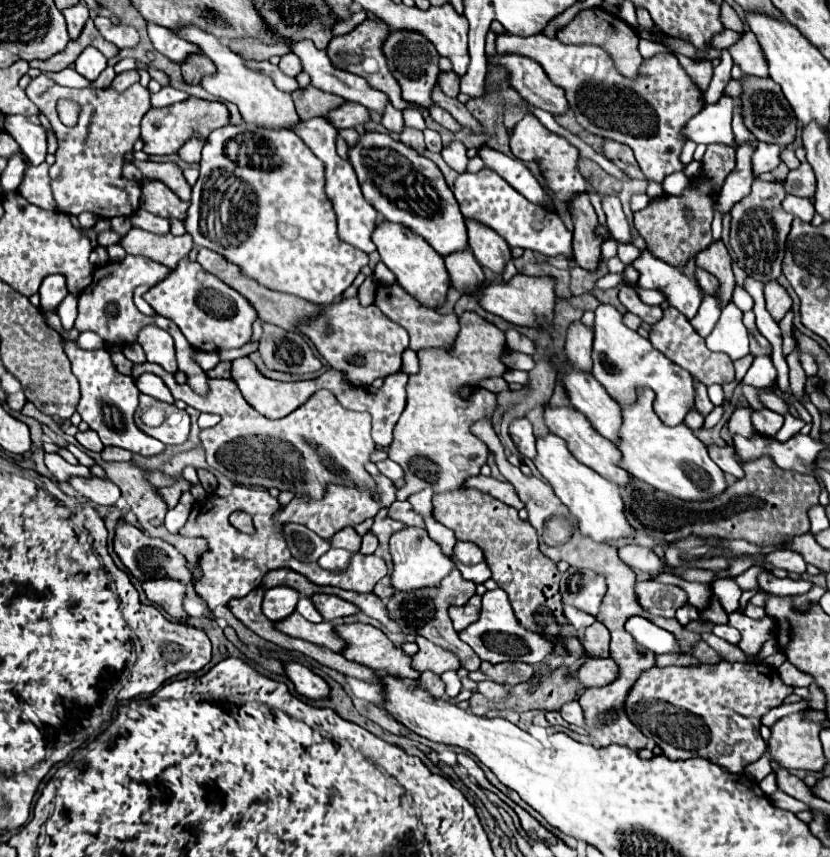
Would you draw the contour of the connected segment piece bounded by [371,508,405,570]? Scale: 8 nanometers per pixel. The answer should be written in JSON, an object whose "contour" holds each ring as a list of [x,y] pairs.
{"contour":[[[381,508],[381,512],[377,512],[377,516],[373,518],[371,532],[379,540],[379,548],[375,550],[375,554],[387,562],[389,570],[393,570],[393,562],[391,562],[391,556],[389,556],[389,538],[391,538],[393,532],[397,532],[401,528],[405,528],[405,524],[389,518],[389,510],[387,508]]]}

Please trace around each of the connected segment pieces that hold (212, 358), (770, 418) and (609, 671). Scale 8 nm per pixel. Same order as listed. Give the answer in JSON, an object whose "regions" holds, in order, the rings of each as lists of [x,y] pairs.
{"regions":[[[[199,352],[197,354],[197,362],[201,364],[203,370],[211,370],[221,362],[221,358],[219,358],[217,352]]],[[[771,410],[753,412],[751,420],[753,420],[753,426],[757,428],[757,432],[761,432],[765,436],[775,436],[783,426],[783,416],[777,412],[771,412]]],[[[589,656],[583,662],[583,672],[577,672],[577,680],[589,688],[589,686],[605,686],[617,678],[617,664],[613,664],[613,658],[595,658]]]]}

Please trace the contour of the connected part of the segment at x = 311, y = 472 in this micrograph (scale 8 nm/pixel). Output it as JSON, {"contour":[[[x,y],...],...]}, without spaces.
{"contour":[[[141,362],[141,364],[133,364],[131,368],[133,378],[139,378],[145,372],[157,374],[165,382],[165,386],[171,390],[175,400],[183,400],[185,404],[197,408],[199,412],[219,414],[221,421],[213,428],[201,430],[199,438],[207,452],[207,464],[227,474],[237,484],[277,488],[281,492],[289,490],[295,496],[309,496],[313,500],[317,498],[321,500],[321,496],[325,494],[325,484],[369,484],[369,488],[373,488],[373,476],[365,470],[365,464],[369,462],[369,456],[375,450],[375,442],[371,438],[371,416],[367,412],[345,410],[329,390],[317,390],[301,408],[293,410],[285,418],[267,420],[253,406],[247,404],[247,400],[241,396],[241,390],[237,388],[233,380],[225,380],[225,378],[211,380],[209,396],[199,396],[187,384],[177,384],[173,374],[163,370],[159,364]]]}

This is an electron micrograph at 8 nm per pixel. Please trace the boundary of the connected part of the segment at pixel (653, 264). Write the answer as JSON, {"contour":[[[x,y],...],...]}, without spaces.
{"contour":[[[647,248],[641,250],[639,258],[631,264],[639,272],[639,288],[659,288],[665,292],[667,302],[675,306],[689,320],[697,314],[701,304],[701,290],[679,270],[663,260],[657,260]]]}

